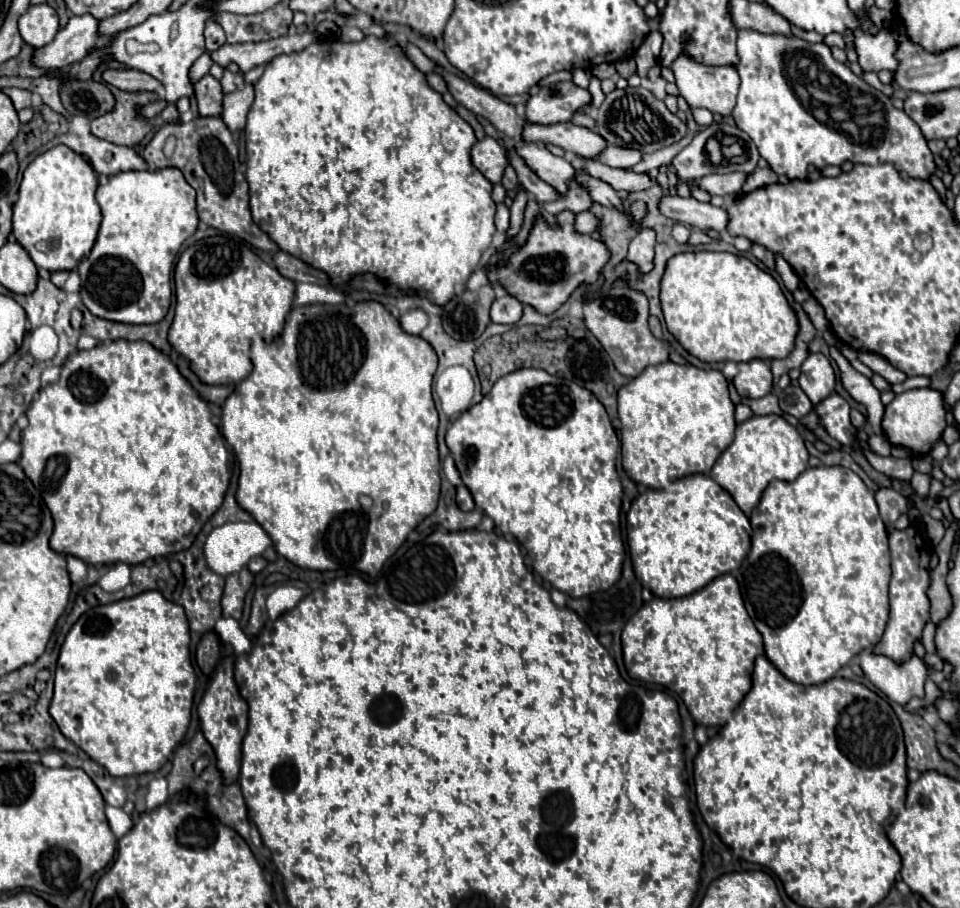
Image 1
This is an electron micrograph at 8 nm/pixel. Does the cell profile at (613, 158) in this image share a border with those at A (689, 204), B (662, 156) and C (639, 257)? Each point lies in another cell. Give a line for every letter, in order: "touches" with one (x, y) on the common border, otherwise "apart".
A: apart
B: touches (639, 162)
C: apart

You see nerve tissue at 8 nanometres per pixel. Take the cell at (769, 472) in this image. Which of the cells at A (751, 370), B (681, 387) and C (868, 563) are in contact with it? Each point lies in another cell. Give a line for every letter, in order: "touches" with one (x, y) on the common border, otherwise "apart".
A: apart
B: touches (724, 449)
C: touches (776, 479)

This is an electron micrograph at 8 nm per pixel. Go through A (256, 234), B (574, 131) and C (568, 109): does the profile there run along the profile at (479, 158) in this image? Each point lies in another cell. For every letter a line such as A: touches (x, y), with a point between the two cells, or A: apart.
A: apart
B: apart
C: apart

